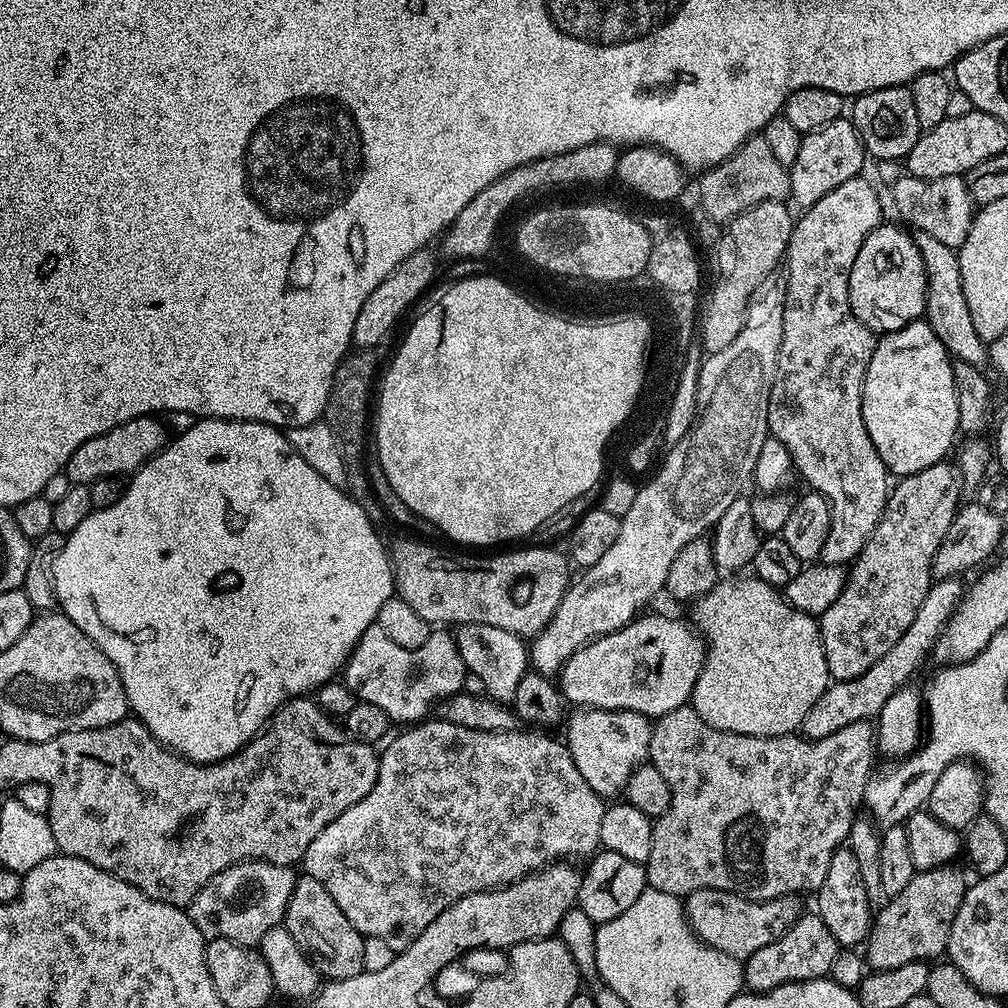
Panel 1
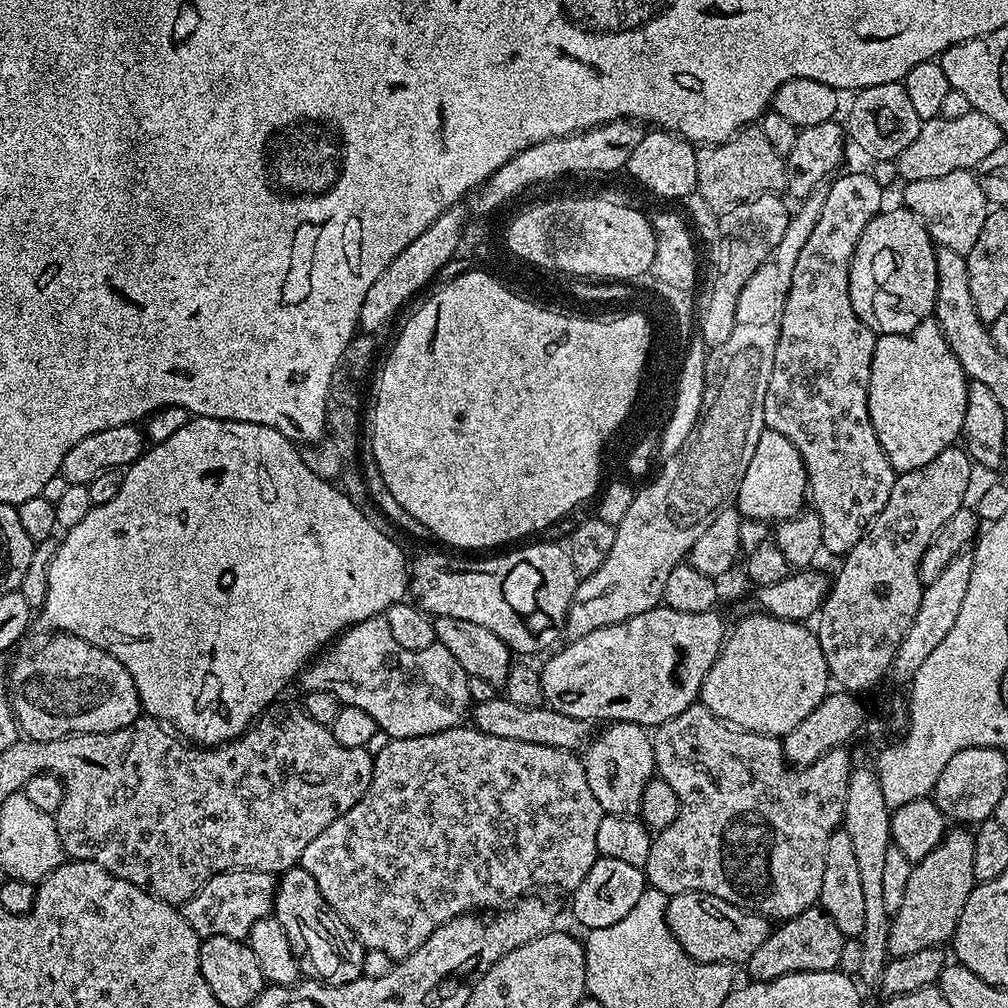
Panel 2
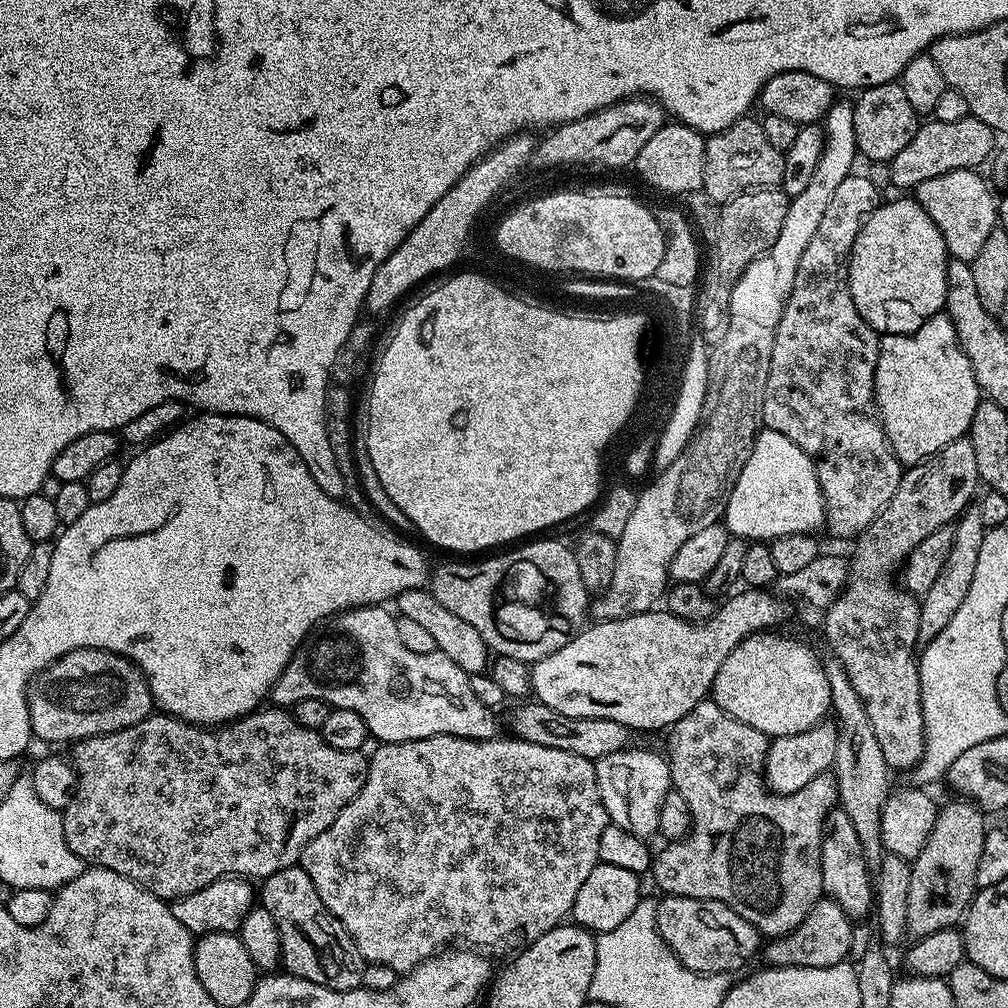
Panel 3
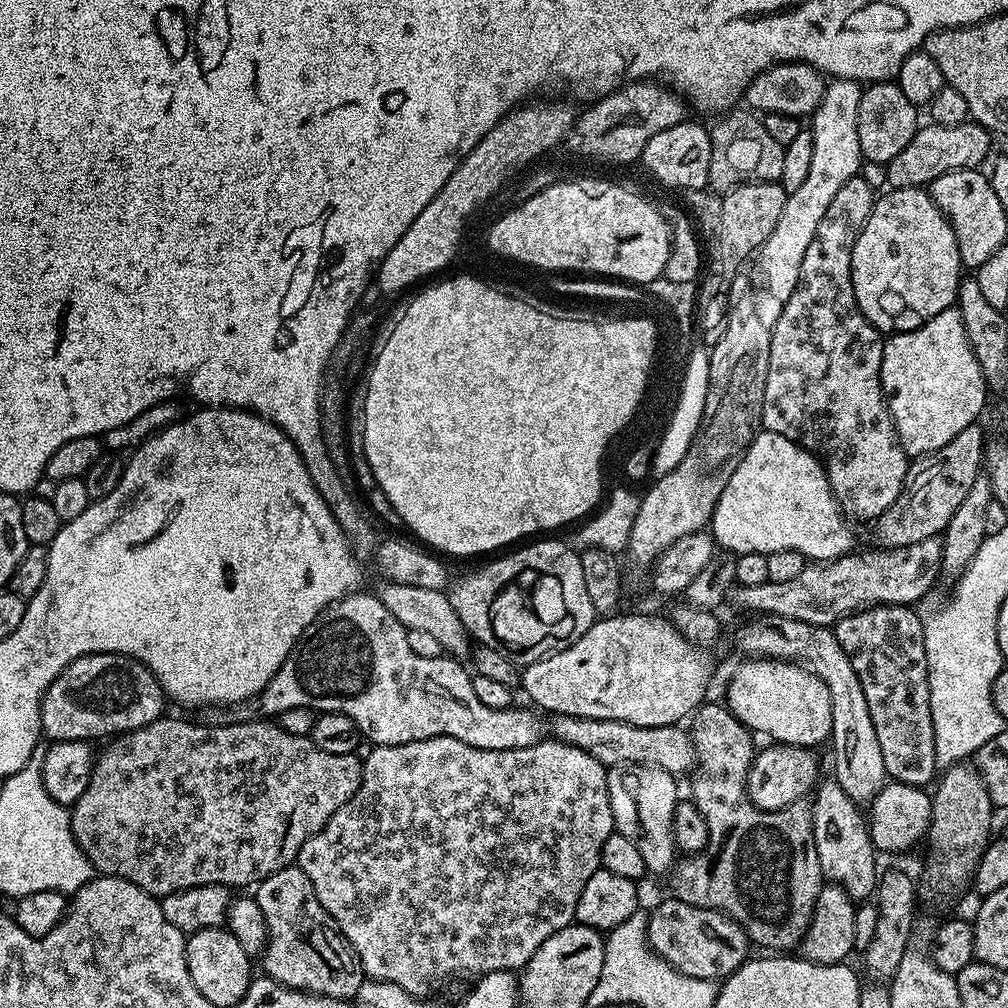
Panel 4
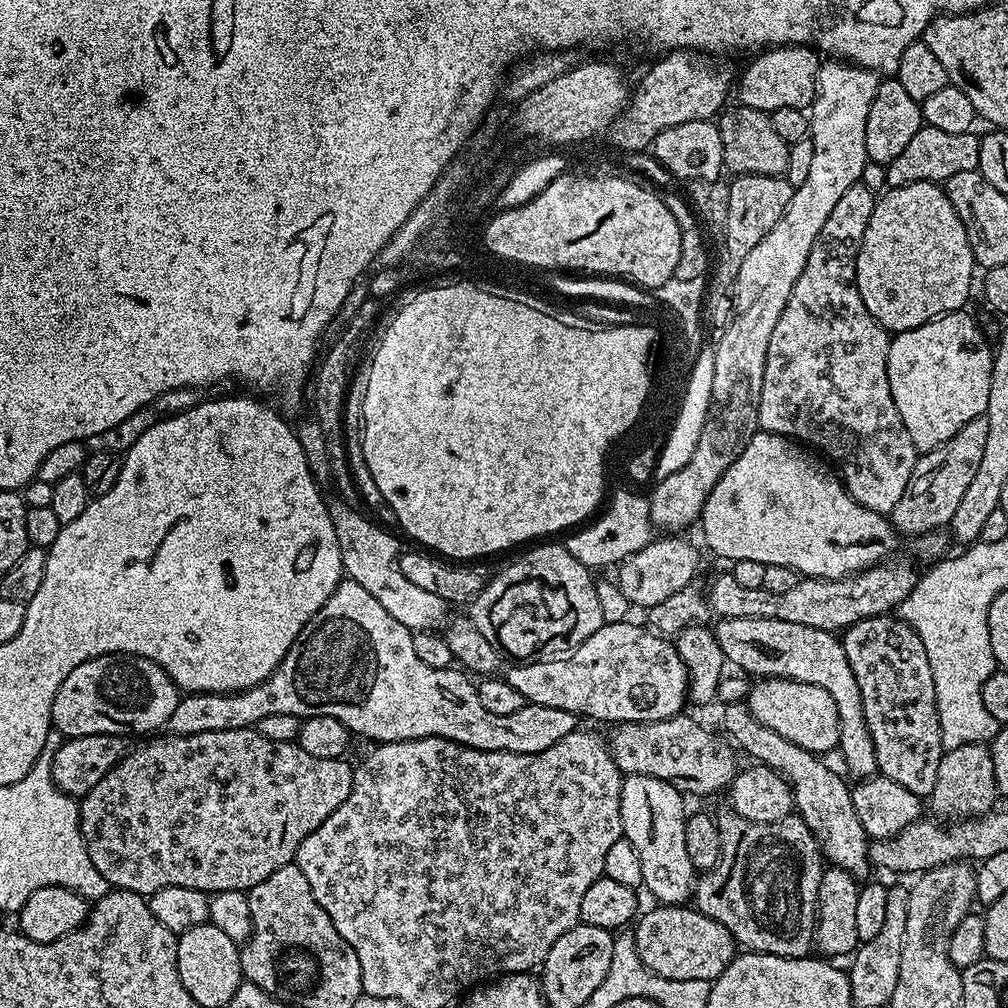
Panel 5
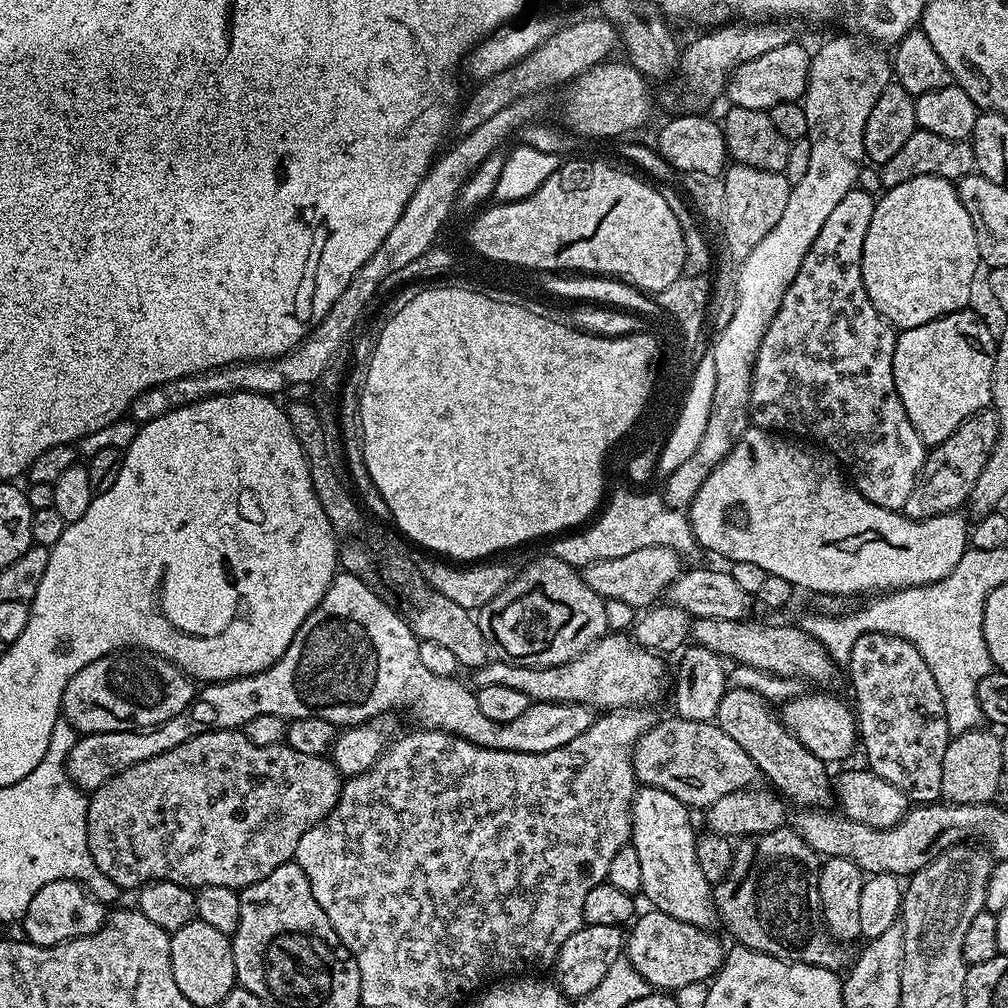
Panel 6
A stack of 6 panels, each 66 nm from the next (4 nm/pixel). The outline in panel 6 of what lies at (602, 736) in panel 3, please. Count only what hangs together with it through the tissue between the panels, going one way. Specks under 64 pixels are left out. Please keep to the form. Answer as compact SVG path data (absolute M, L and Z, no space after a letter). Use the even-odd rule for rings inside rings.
M671 718L653 723L636 739L632 748L632 765L641 785L666 790L674 794L690 810L707 810L718 798L734 794L757 783L756 764L726 734L720 725L707 720L681 720Z

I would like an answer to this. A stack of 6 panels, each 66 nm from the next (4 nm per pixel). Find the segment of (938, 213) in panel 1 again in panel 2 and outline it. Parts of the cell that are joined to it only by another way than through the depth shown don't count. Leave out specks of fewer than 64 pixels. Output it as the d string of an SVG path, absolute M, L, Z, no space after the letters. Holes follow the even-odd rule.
M959 168L950 174L942 174L942 178L907 181L903 187L903 207L909 208L914 218L922 222L933 245L967 257L974 242L978 242L978 234L982 234L982 226L990 211L986 194L982 194L982 186L978 186L976 181L975 171Z

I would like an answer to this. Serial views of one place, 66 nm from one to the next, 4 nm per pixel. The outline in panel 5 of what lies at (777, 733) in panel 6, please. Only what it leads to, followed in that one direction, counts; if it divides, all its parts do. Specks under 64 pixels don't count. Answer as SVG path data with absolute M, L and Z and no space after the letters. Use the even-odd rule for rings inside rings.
M747 703L725 706L724 728L736 739L735 747L741 753L749 752L753 761L776 769L788 781L792 787L795 811L814 834L823 859L829 865L846 870L851 876L863 878L870 869L870 837L866 830L862 830L862 822L858 822L852 788L847 784L849 781L843 775L840 777L830 765L823 764L820 761L823 759L817 753L802 750L802 746L794 746L794 742L782 738L782 734L774 734L774 730L758 723Z

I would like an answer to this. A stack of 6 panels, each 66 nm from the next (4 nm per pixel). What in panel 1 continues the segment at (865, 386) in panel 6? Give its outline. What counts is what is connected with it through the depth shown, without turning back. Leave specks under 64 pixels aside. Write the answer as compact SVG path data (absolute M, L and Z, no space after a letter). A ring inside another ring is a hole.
M859 175L850 178L850 182L842 182L842 186L830 190L830 194L803 209L792 225L786 253L788 276L783 277L782 342L768 399L771 439L782 442L792 460L793 469L797 473L800 471L801 478L808 483L807 487L819 492L828 503L830 526L819 559L825 564L845 566L851 565L862 546L866 546L874 526L878 526L890 491L888 468L882 458L878 458L878 450L874 450L874 442L870 442L870 434L866 434L866 426L862 422L862 386L876 349L877 337L854 314L848 293L854 258L858 258L858 250L862 250L866 234L882 223L877 185L872 180L873 185L864 179L863 175Z

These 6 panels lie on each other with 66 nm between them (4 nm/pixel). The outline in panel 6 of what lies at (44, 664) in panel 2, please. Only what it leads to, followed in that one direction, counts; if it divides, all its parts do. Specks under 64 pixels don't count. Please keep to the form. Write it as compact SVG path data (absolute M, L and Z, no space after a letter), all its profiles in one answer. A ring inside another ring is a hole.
M124 650L82 666L70 678L64 691L62 716L80 734L151 730L174 718L174 714L182 714L197 691L192 677L177 664L153 652Z

